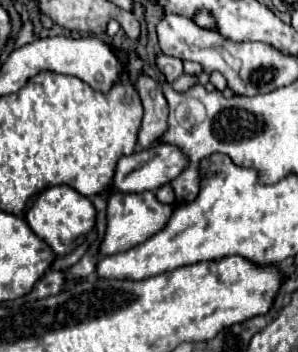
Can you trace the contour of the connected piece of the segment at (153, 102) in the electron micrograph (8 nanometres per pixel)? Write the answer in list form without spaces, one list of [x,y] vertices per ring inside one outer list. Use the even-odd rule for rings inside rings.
[[[141,74],[137,78],[137,90],[145,108],[145,116],[141,122],[141,130],[139,130],[139,144],[143,148],[149,148],[151,142],[155,142],[165,130],[167,130],[167,114],[169,114],[169,106],[167,100],[161,92],[161,86],[157,80],[153,80],[147,74]]]

